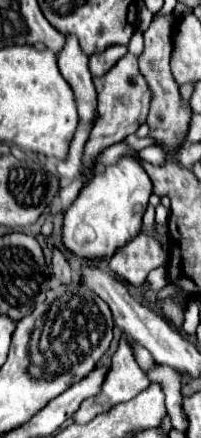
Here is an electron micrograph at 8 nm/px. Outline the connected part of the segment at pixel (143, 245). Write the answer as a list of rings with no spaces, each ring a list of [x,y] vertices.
[[[141,230],[131,242],[121,246],[111,258],[111,270],[133,286],[141,286],[151,270],[163,266],[167,260],[167,252],[161,248],[161,242],[153,236],[153,232]]]

